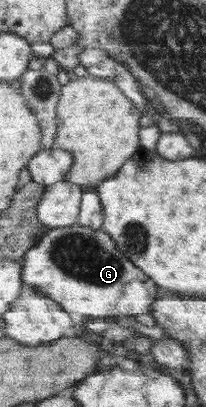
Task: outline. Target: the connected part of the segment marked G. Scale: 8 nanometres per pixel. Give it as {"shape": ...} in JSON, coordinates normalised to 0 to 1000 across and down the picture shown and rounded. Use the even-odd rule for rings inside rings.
{"shape":[[[383,550],[248,563],[194,585],[121,624],[112,690],[267,735],[374,784],[738,771],[748,742],[796,722],[694,663],[646,651],[519,568]]]}

